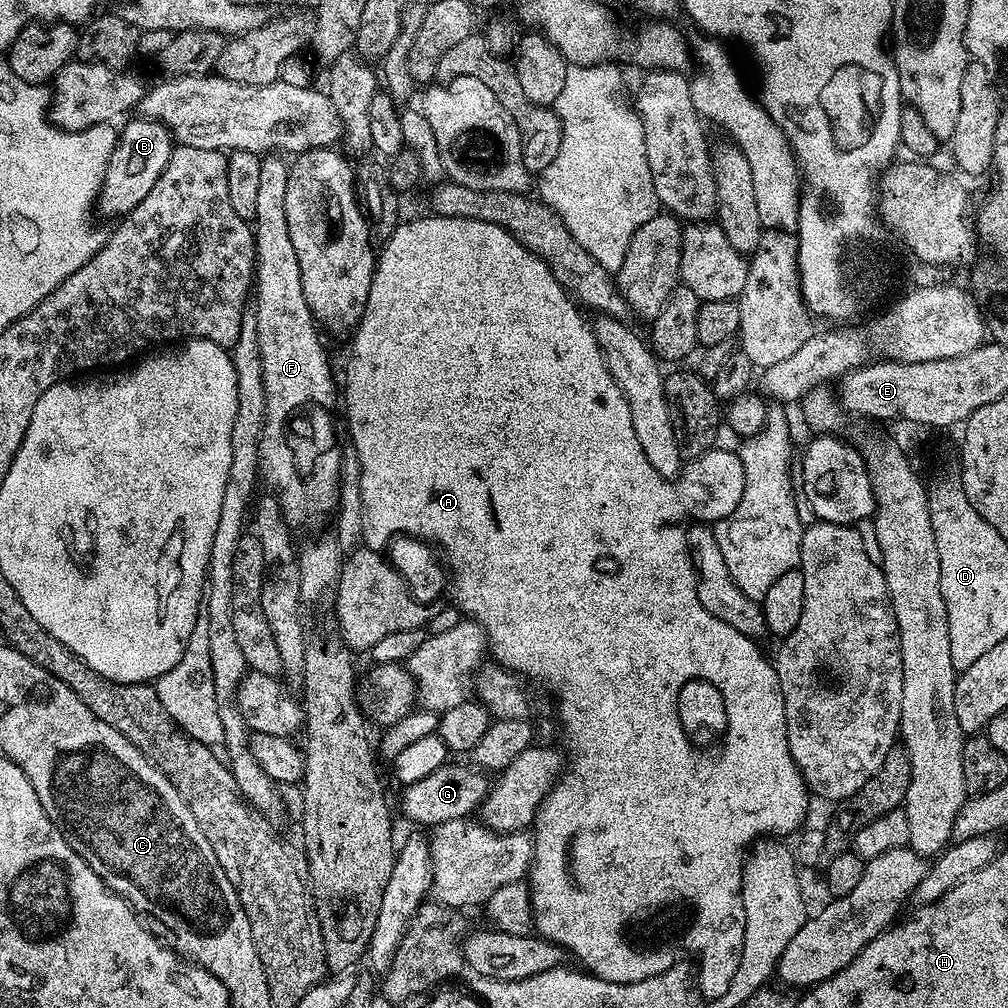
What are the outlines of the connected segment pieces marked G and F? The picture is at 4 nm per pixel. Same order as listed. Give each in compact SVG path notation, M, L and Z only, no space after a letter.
M446 763L438 770L434 770L434 774L428 774L421 781L403 785L404 793L400 796L401 810L414 823L428 824L427 826L435 826L447 820L471 817L471 812L473 815L487 798L490 780L483 771L465 764Z
M268 154L261 159L262 175L254 213L254 311L266 394L264 429L258 450L258 476L263 483L265 480L269 484L267 487L280 503L286 523L297 530L311 520L322 519L328 511L331 513L339 501L342 451L336 445L336 420L332 417L332 411L338 408L338 380L332 377L332 364L320 341L321 329L306 302L306 294L302 294L302 270L298 270L298 254L294 251L294 242L290 242L290 226L286 226L286 182L290 164L287 159L283 160L283 155L276 155L280 154Z

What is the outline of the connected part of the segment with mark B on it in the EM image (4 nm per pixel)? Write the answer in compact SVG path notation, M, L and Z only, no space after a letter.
M135 118L118 132L118 139L108 168L104 171L104 181L98 193L98 212L104 216L123 218L154 190L154 182L166 170L166 162L170 162L170 154L174 147L171 132L156 120Z

